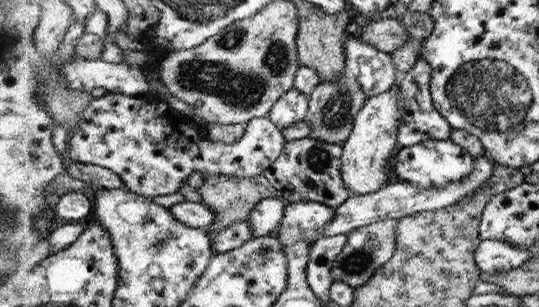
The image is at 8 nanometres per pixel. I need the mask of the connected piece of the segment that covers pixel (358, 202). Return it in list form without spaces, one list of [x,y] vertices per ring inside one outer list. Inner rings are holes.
[[[484,151],[484,154],[475,158],[475,167],[469,176],[466,176],[463,180],[457,180],[443,189],[421,189],[417,185],[399,181],[395,184],[390,182],[387,186],[381,188],[380,191],[373,192],[371,195],[350,197],[345,203],[335,209],[336,216],[324,229],[324,236],[335,236],[337,234],[347,236],[348,232],[376,223],[379,220],[398,220],[418,212],[437,210],[438,208],[448,207],[450,204],[459,203],[465,197],[473,194],[485,180],[489,179],[494,172],[494,168],[495,164],[486,156]]]

